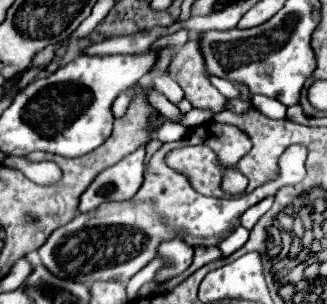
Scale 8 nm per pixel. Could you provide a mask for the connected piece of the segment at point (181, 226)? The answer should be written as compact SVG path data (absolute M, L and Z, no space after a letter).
M223 126L223 136L213 136L207 128L195 128L187 138L165 144L155 156L151 158L149 168L145 170L145 182L139 192L127 202L107 202L97 210L87 214L79 214L65 226L57 228L47 242L37 250L43 266L63 278L63 280L77 280L85 284L93 284L97 280L117 280L127 282L143 264L155 258L155 252L163 240L181 238L191 246L217 246L225 236L229 236L237 226L241 214L263 200L265 196L273 196L281 186L299 184L305 178L305 156L307 148L303 146L289 146L279 158L279 176L271 182L261 184L249 194L239 198L209 198L193 190L189 180L167 166L165 156L169 148L183 148L189 146L191 136L199 136L199 144L209 146L219 160L241 160L251 150L251 140L245 132L239 132L235 126Z

